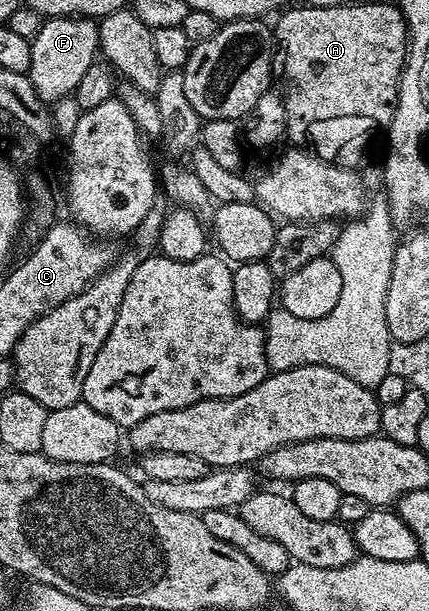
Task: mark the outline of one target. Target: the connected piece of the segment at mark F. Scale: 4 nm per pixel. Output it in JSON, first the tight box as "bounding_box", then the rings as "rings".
{"bounding_box":[28,16,98,106],"rings":[[[51,16],[41,21],[41,28],[31,38],[31,66],[28,76],[44,105],[52,106],[64,96],[73,96],[83,74],[98,59],[98,21],[88,16]]]}

